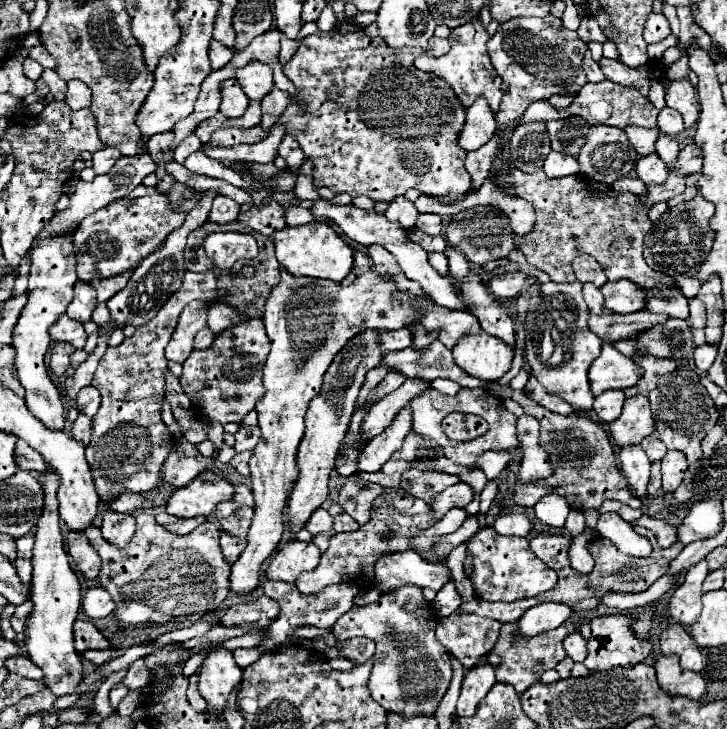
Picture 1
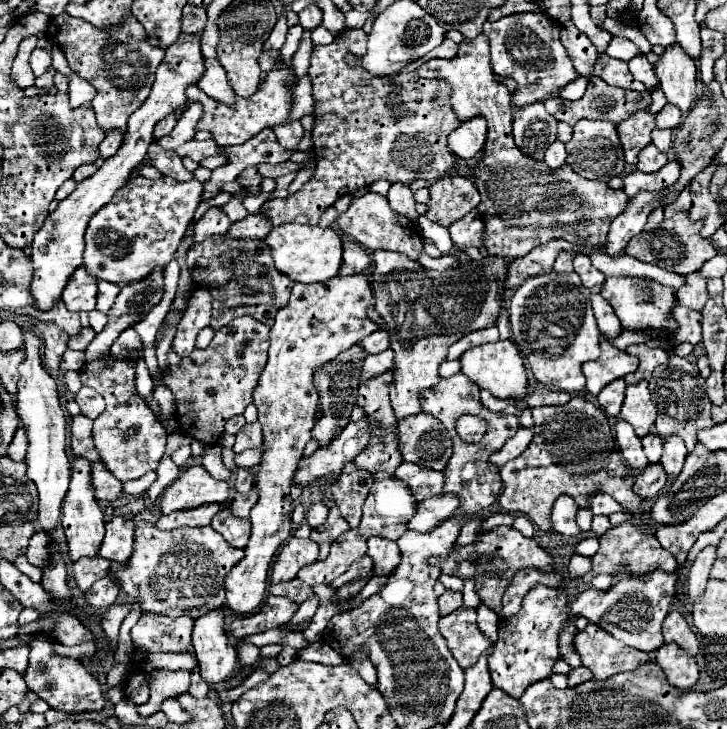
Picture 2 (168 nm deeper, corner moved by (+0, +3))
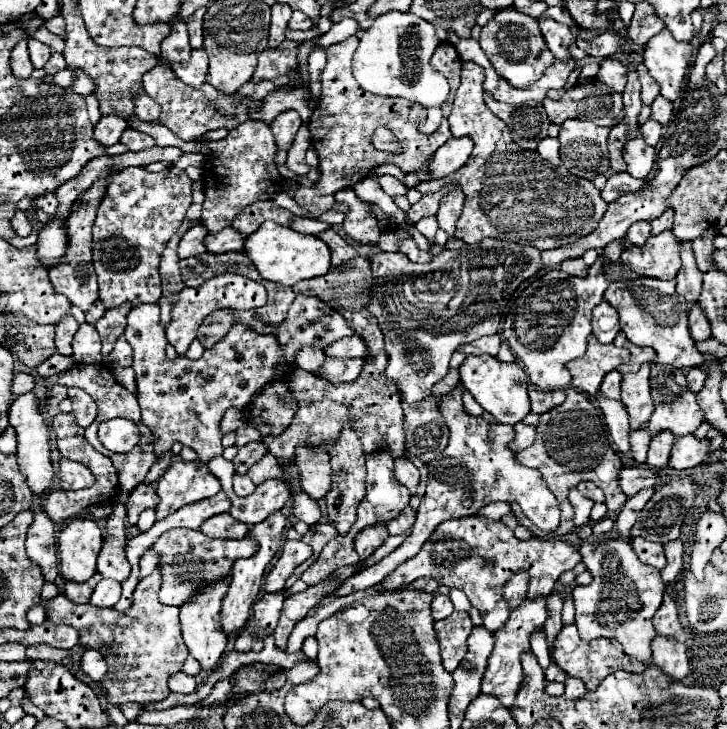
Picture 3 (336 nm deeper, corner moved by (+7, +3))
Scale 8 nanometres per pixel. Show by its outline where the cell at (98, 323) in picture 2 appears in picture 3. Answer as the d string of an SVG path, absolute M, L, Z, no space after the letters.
M81 324L73 338L73 356L83 364L99 364L101 362L101 340L93 324Z

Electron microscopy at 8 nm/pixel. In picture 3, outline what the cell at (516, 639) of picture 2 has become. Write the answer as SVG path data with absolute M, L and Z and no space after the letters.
M537 596L537 598L525 598L515 610L511 610L511 616L507 620L507 624L503 628L499 628L497 632L493 632L495 638L495 648L491 652L487 670L483 674L483 684L481 684L481 692L483 694L493 694L501 700L501 704L505 704L507 708L513 706L513 700L517 696L517 690L525 678L523 668L521 668L521 654L529 652L529 638L535 630L543 630L545 620L549 618L549 610L547 610L547 598L545 596Z

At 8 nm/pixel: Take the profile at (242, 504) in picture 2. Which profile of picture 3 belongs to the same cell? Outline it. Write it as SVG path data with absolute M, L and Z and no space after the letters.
M233 476L233 490L237 496L249 496L255 492L255 484L247 476Z

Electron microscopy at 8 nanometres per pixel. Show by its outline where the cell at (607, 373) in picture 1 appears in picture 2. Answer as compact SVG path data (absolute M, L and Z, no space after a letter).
M600 338L600 358L594 362L586 362L582 372L586 376L586 390L590 394L600 394L600 390L616 378L626 376L628 372L636 372L638 360L622 350L618 350L608 338Z

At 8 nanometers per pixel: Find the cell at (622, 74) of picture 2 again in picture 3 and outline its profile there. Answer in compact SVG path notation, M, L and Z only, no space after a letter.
M603 58L599 72L597 72L597 80L607 84L609 88L613 88L615 92L623 94L625 84L627 84L627 66L623 66L615 58Z

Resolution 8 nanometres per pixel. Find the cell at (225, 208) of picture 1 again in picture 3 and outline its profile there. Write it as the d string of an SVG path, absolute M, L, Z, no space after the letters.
M203 222L195 224L193 228L189 228L179 244L179 258L189 258L189 256L197 256L201 252L205 252L205 236L207 236L207 226Z

